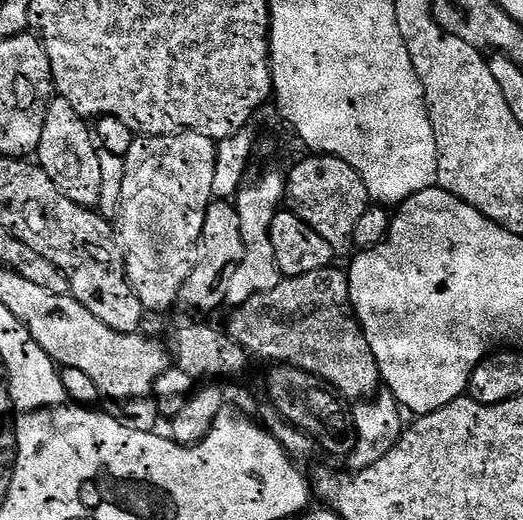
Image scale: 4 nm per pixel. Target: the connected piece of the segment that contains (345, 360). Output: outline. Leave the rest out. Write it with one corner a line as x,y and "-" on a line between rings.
333,265
318,269
314,273
302,273
301,275
281,278
280,283
278,285
274,285
274,289
270,289
266,293
258,293
254,297
250,297
250,301
246,301
240,307
235,308
235,310
231,312
232,316
228,319
226,333
249,356
257,355
260,359
273,359
271,361
273,364
297,367
306,373
317,375
323,383
328,384
329,388
335,389
339,392
345,400
351,401
351,399
354,399
353,401
368,401
371,400
382,387
380,370
378,369
378,361
374,357
374,353
366,341
364,331
360,328
359,321
356,320
356,310
352,307
348,276
343,270
339,271
338,267
339,266

